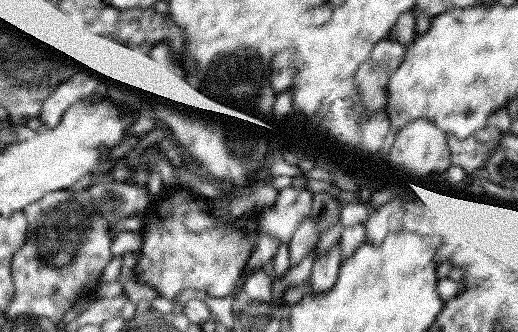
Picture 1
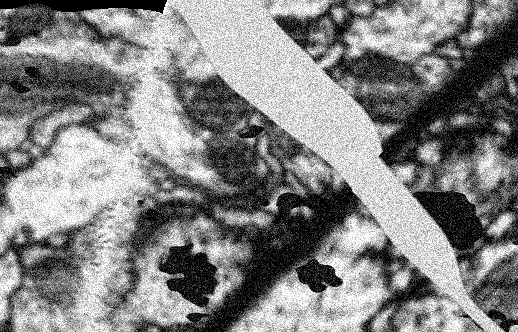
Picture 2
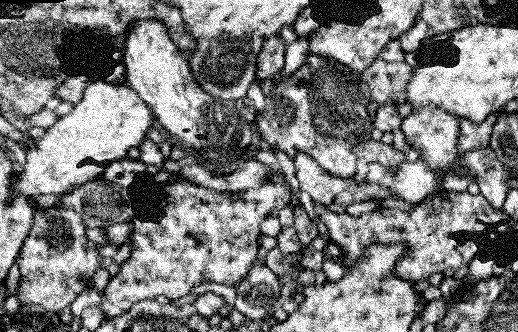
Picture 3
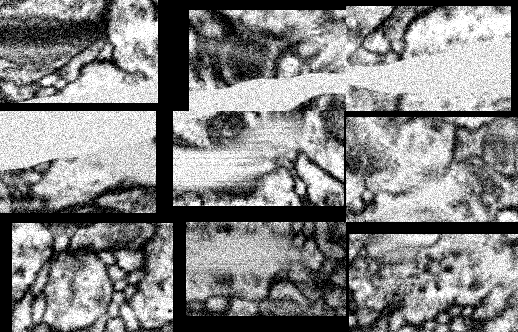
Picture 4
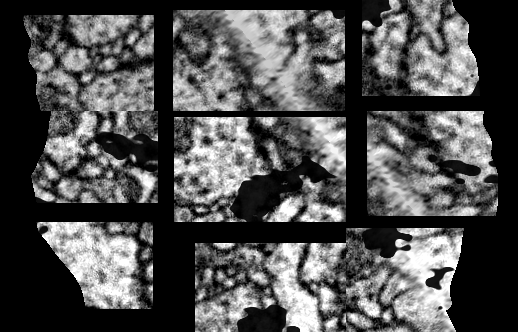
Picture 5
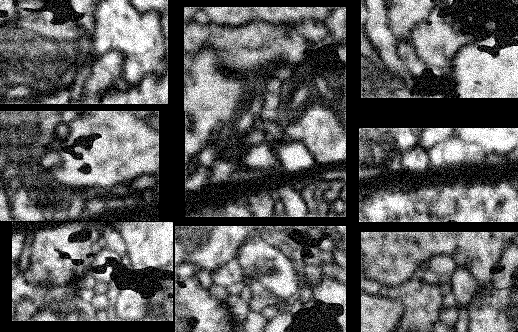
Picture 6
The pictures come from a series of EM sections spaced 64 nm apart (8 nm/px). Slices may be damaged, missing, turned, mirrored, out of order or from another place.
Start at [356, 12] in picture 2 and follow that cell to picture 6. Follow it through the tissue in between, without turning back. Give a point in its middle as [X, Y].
[315, 32]

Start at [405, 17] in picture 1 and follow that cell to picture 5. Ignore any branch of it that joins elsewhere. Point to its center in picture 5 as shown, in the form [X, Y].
[394, 286]

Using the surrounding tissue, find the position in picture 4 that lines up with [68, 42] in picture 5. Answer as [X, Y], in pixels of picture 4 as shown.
[97, 331]

